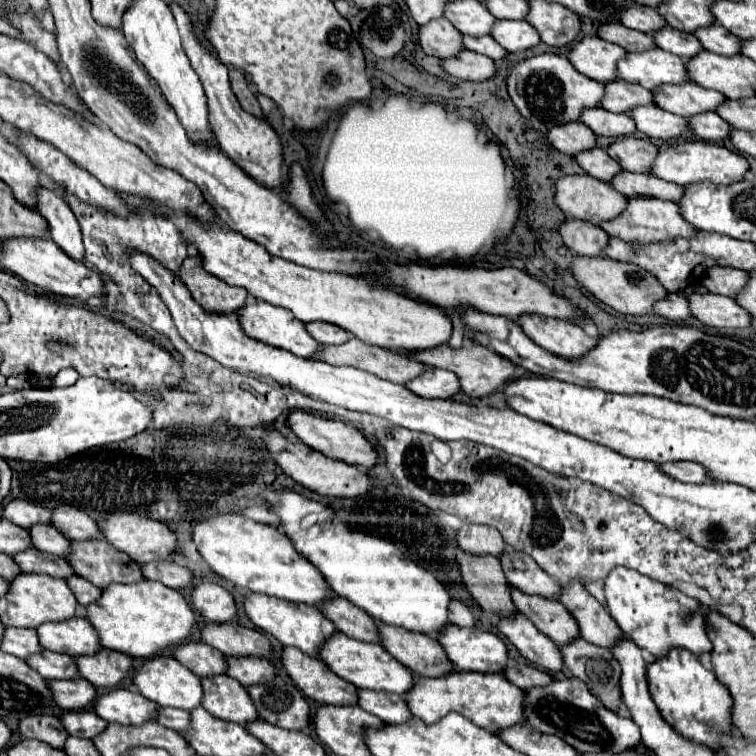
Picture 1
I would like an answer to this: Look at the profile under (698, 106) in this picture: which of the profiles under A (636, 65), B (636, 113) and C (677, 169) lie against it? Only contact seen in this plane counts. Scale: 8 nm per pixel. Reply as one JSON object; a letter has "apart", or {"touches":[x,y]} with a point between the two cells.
{"A":{"touches":[670,84]},"B":{"touches":[670,111]},"C":"apart"}

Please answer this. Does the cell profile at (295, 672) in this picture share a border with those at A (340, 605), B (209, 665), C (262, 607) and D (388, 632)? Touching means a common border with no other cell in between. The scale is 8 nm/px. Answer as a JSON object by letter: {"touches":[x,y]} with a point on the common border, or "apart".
{"A":"apart","B":"apart","C":{"touches":[301,650]},"D":"apart"}

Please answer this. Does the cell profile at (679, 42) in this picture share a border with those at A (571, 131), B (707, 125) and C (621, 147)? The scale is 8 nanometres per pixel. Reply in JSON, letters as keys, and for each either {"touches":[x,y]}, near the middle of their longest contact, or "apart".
{"A":"apart","B":"apart","C":"apart"}

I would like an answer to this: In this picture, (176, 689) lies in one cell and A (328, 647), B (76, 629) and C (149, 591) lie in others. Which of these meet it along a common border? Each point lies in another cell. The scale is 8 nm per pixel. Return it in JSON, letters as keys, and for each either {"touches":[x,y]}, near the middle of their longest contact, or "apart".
{"A":"apart","B":"apart","C":{"touches":[157,654]}}

